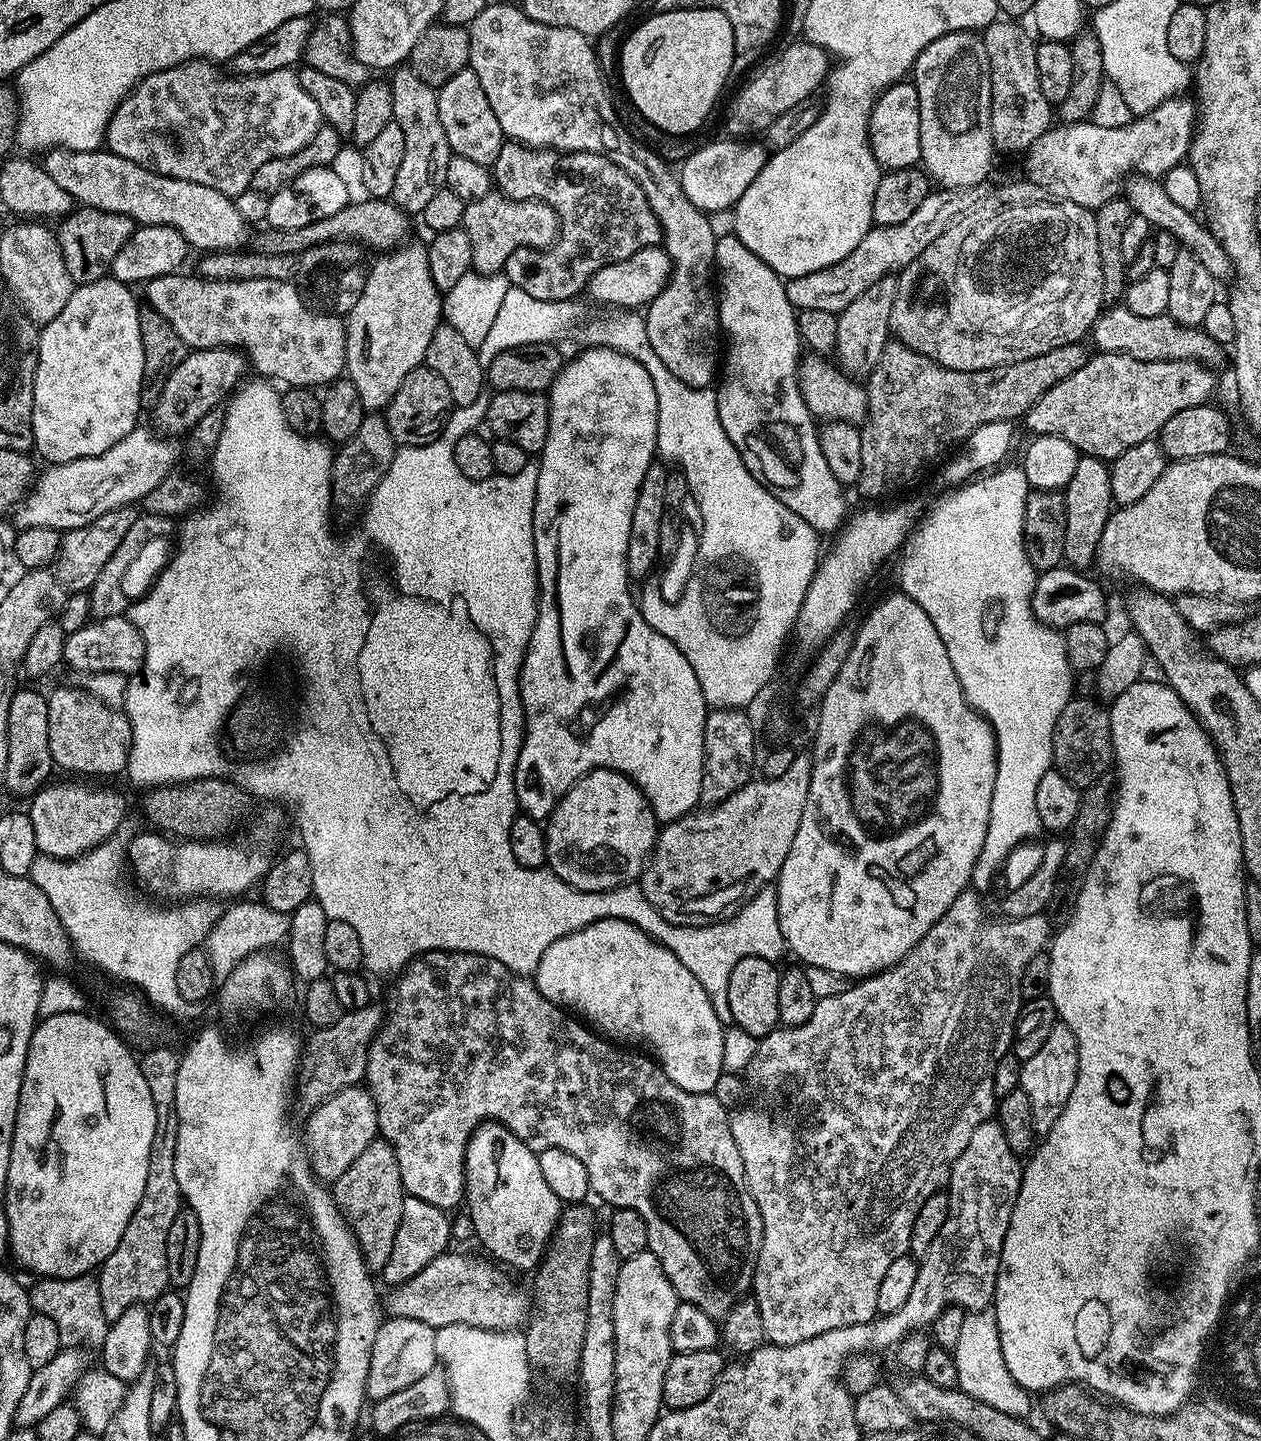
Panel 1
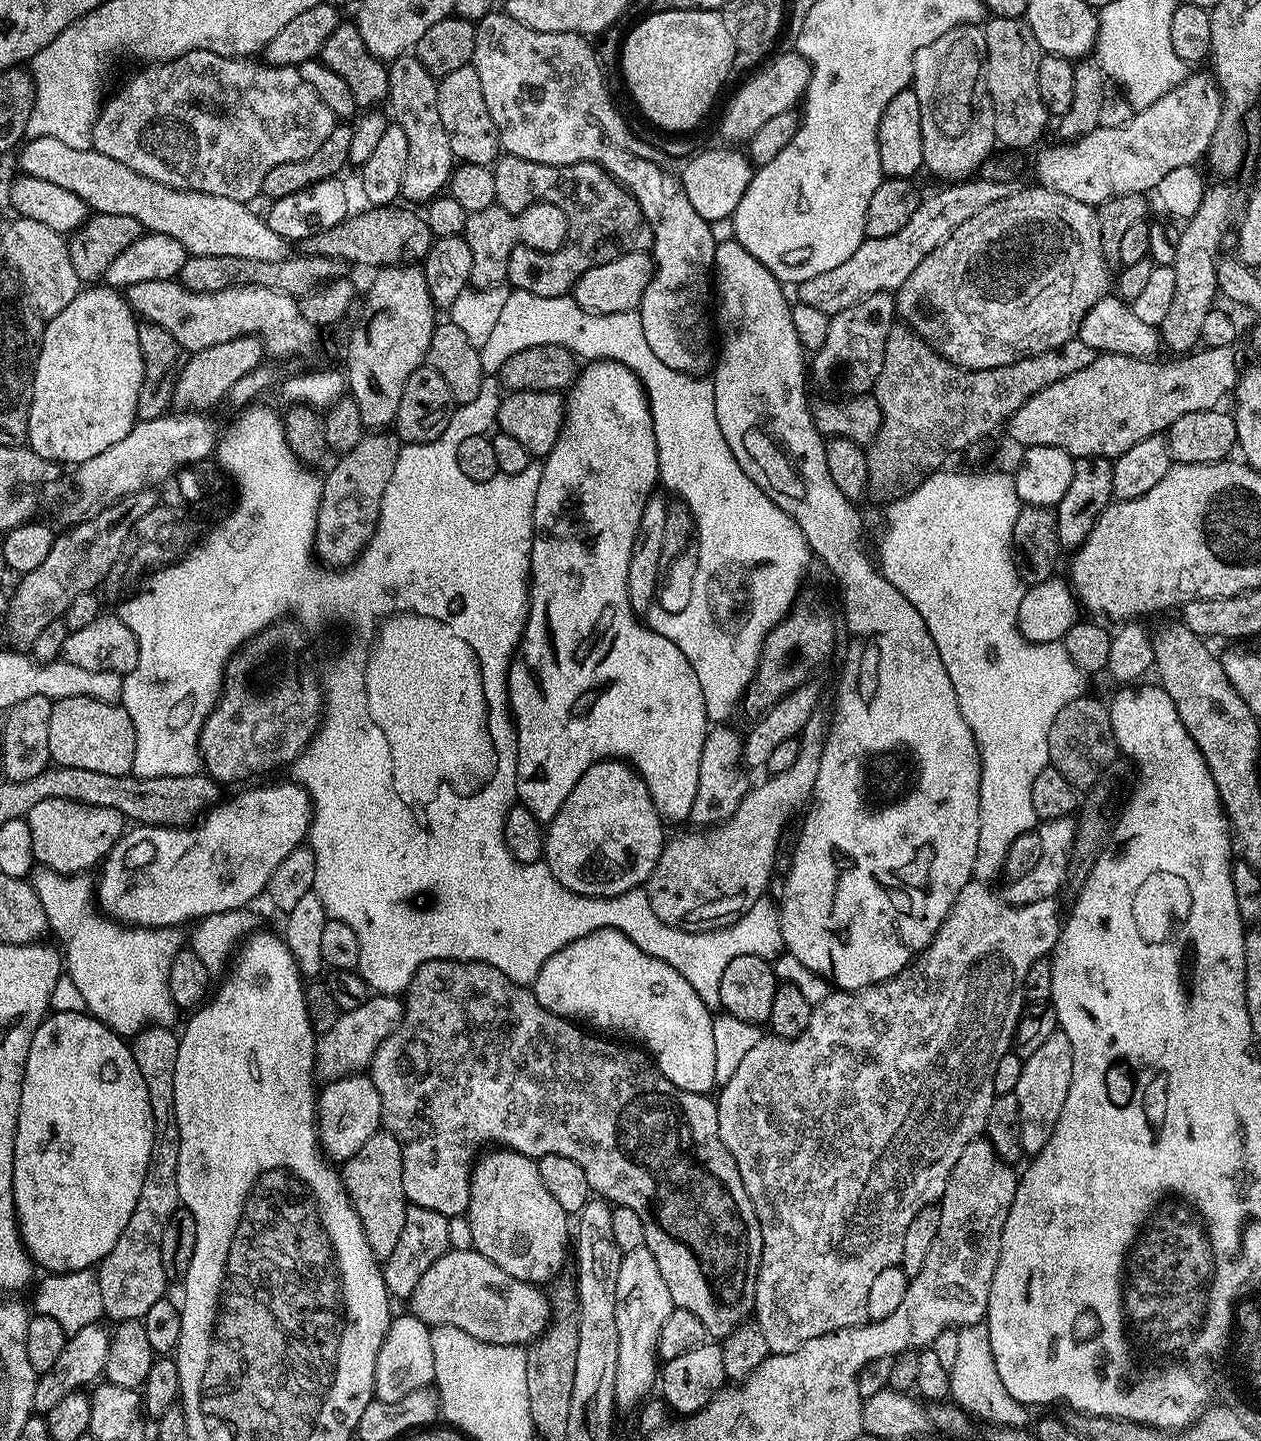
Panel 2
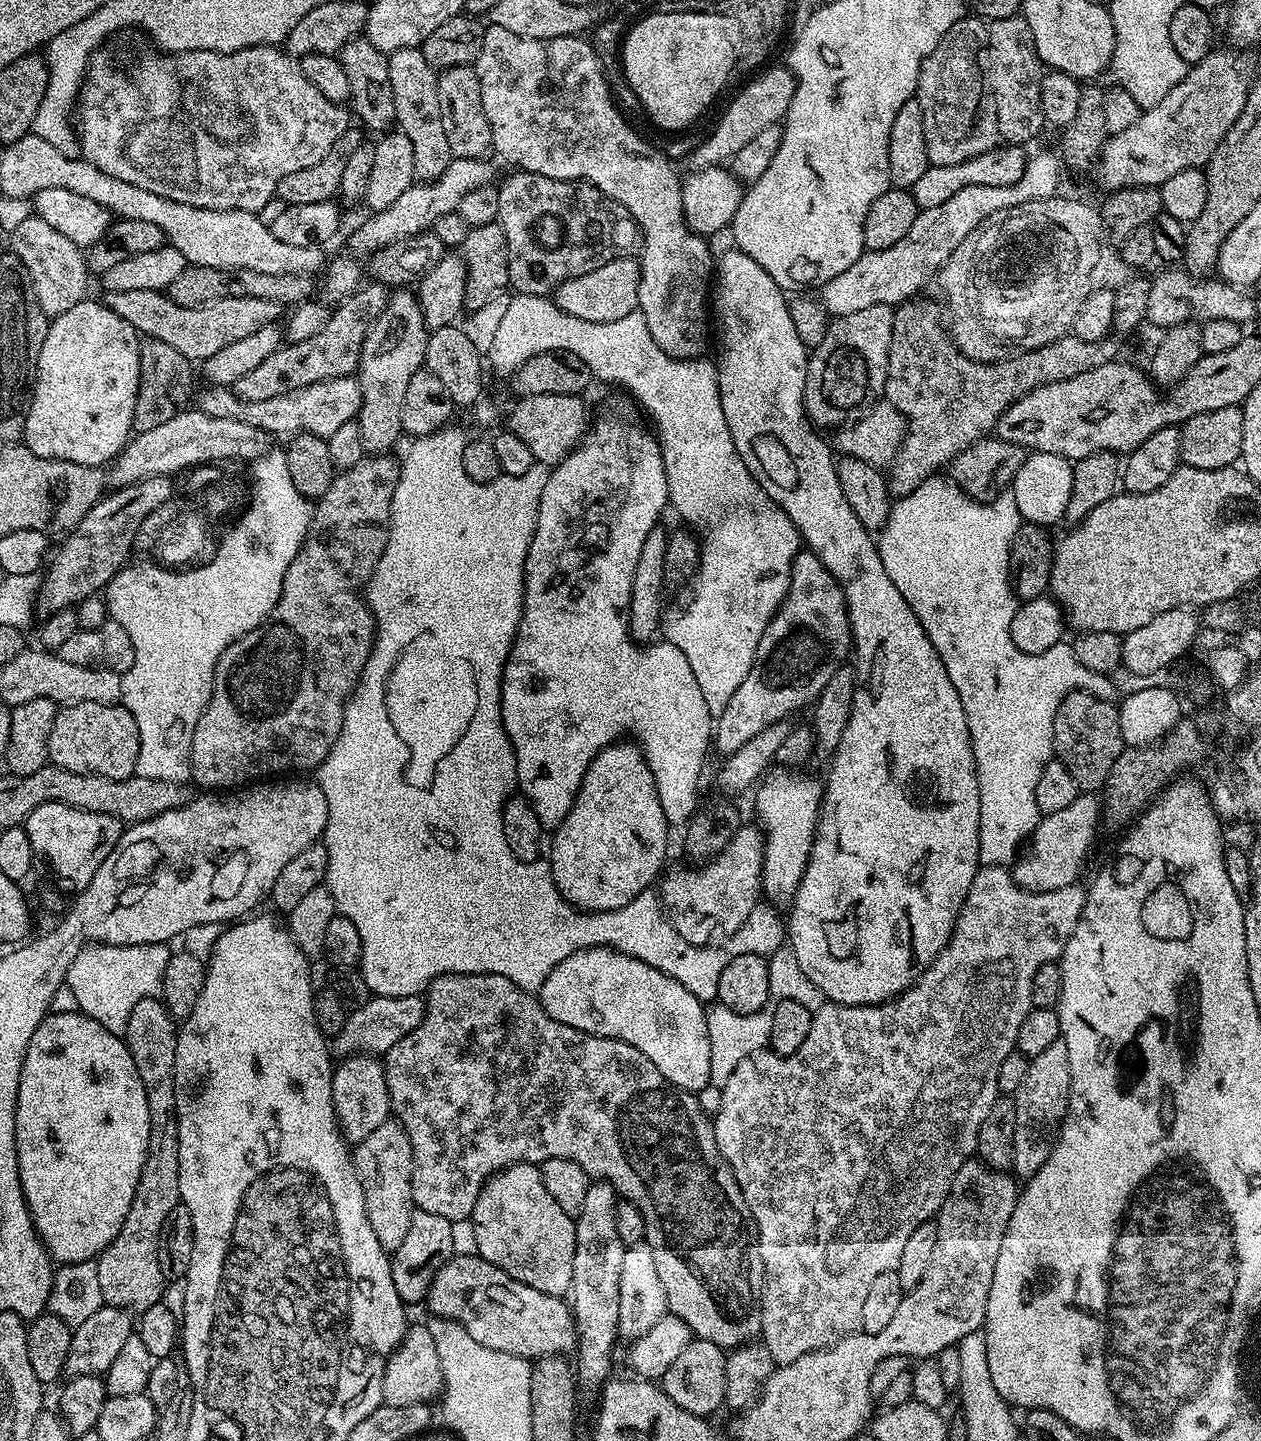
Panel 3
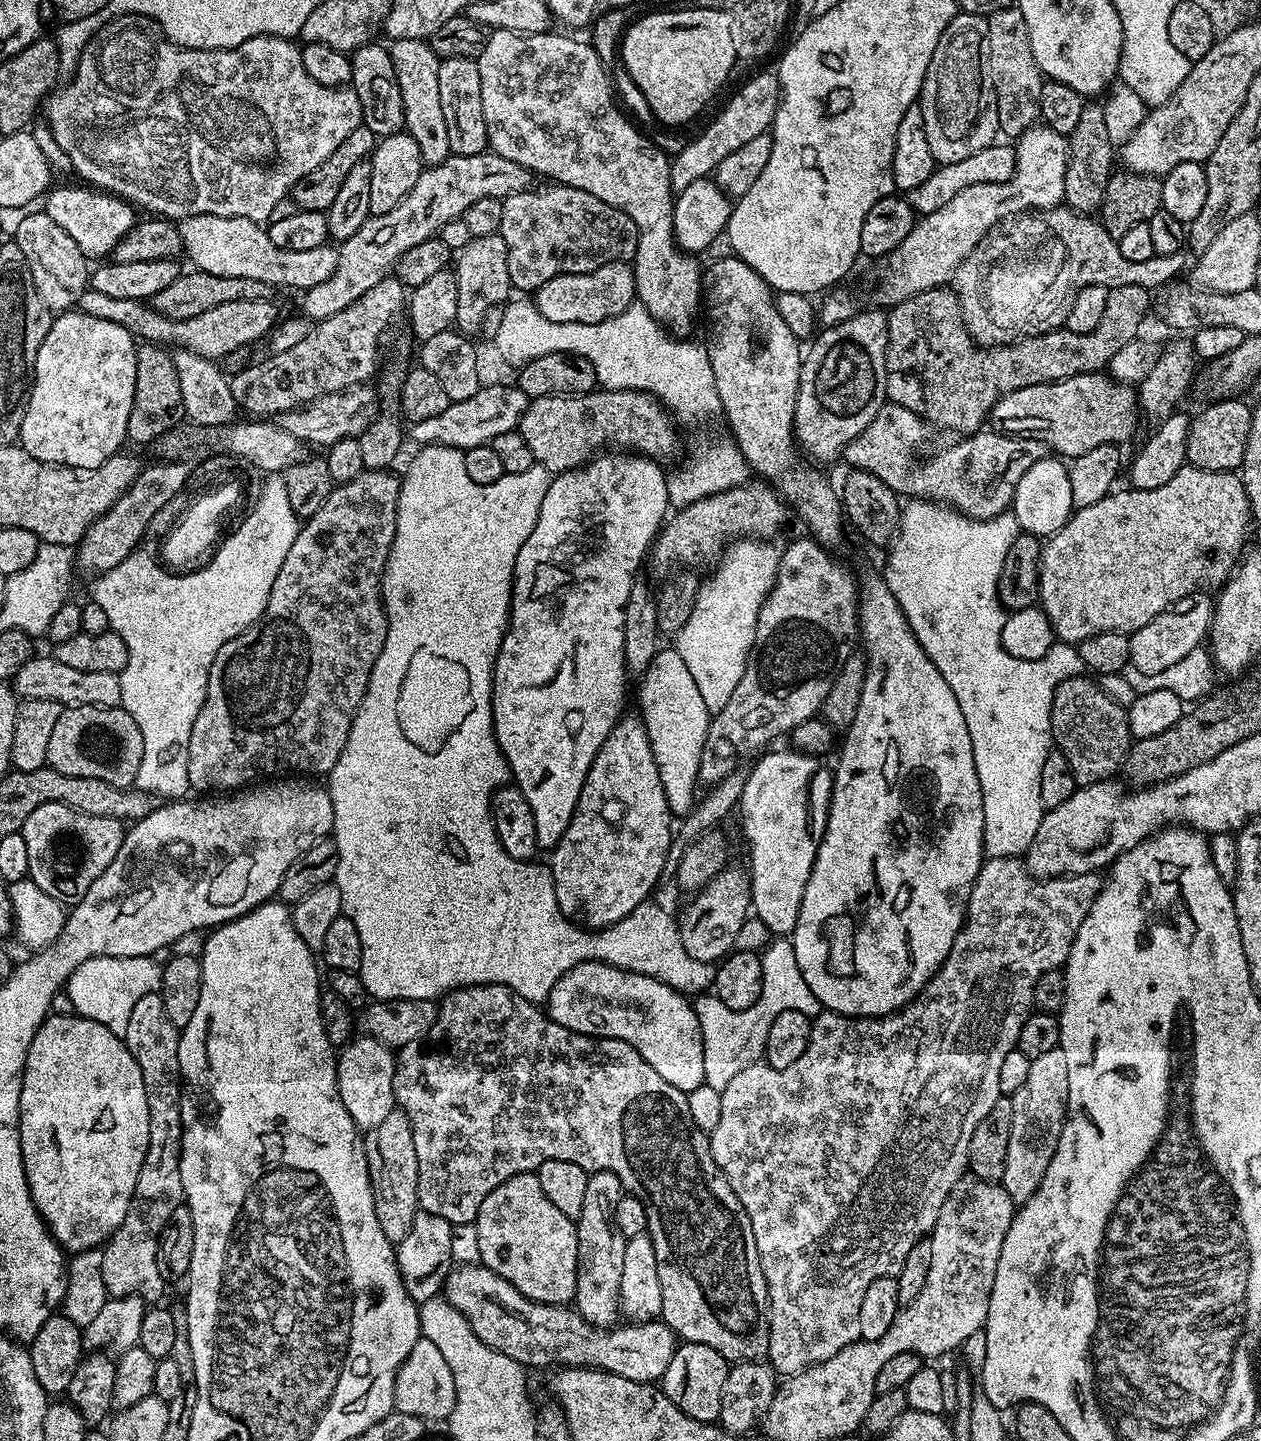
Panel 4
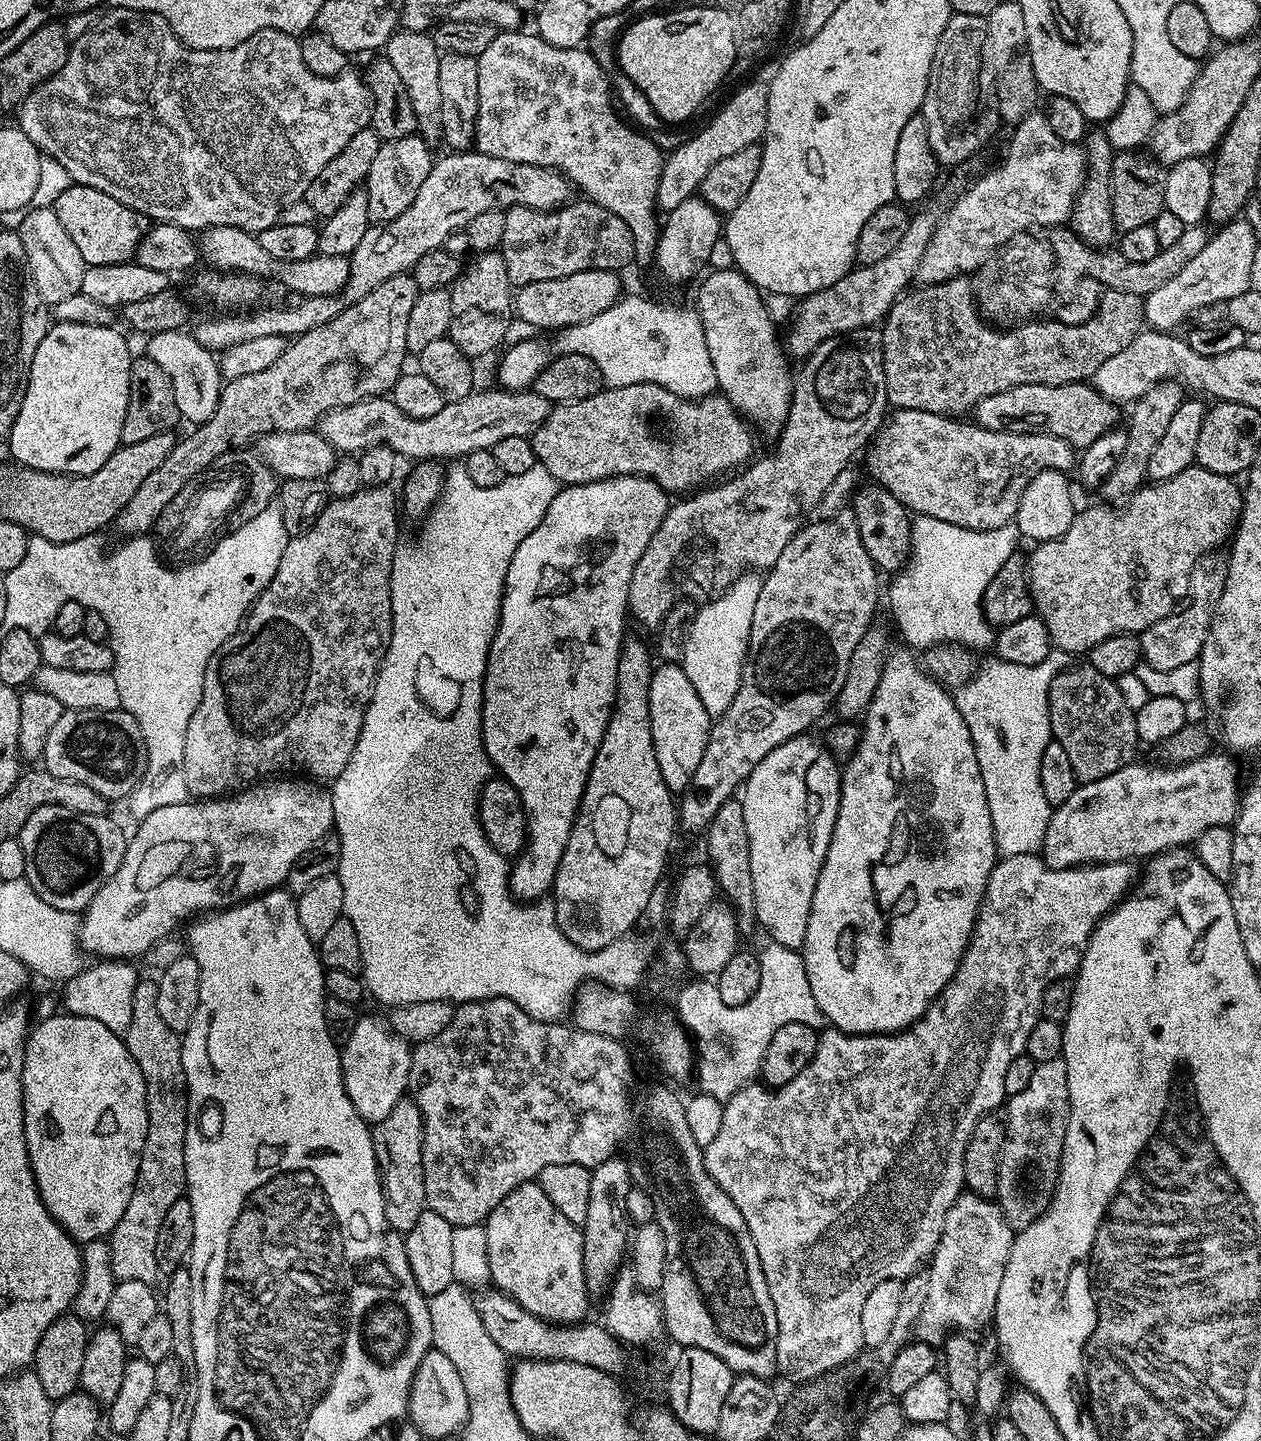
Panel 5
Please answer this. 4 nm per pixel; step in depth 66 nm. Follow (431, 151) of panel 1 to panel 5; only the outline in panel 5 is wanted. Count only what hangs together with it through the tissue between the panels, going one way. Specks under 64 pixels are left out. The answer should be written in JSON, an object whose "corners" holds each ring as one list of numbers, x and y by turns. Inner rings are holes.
{"corners":[[404,28,391,36,382,52,390,66,394,66,398,78,402,78,402,86,406,86,406,94,414,106,419,135,429,142,439,141,442,136,442,93,438,87,438,62,442,53,436,47,435,39,427,31]]}

